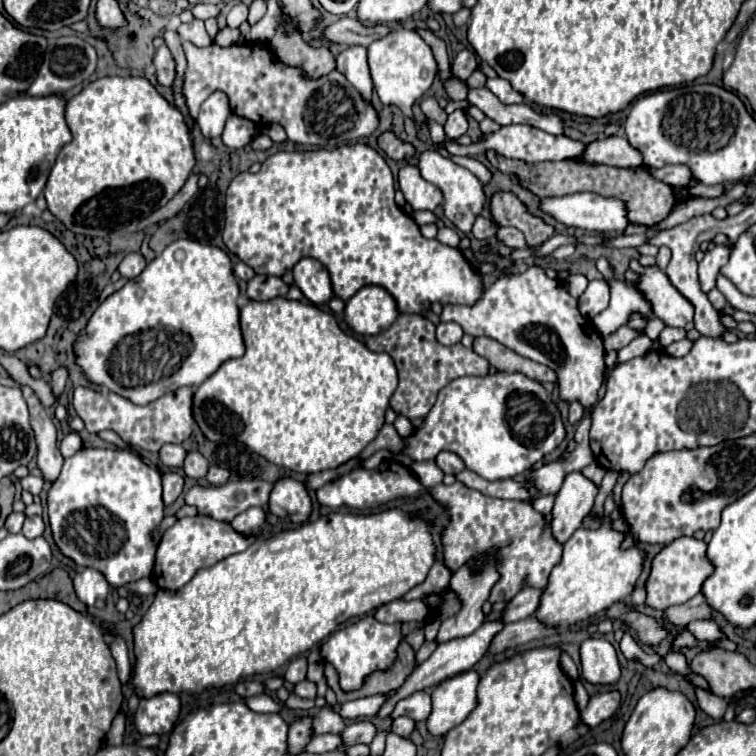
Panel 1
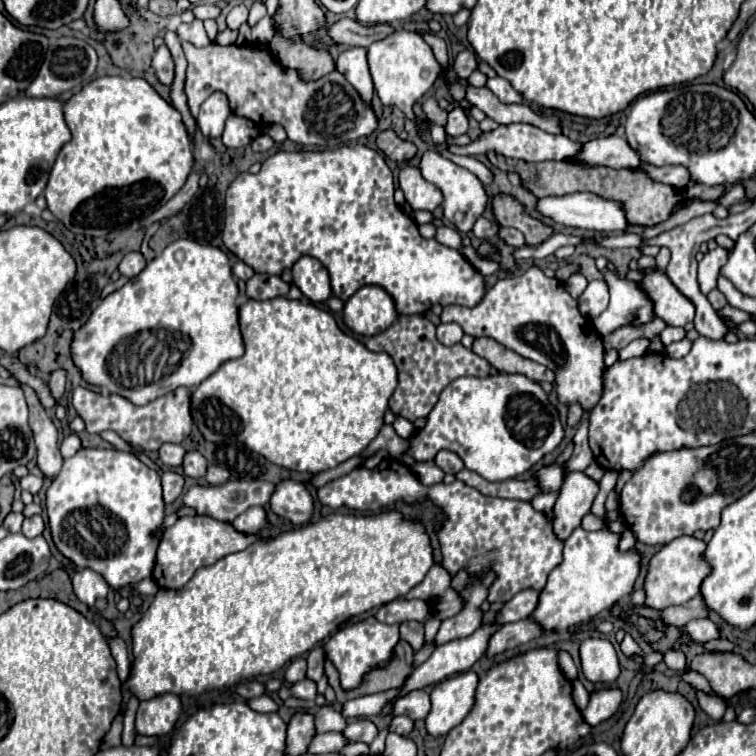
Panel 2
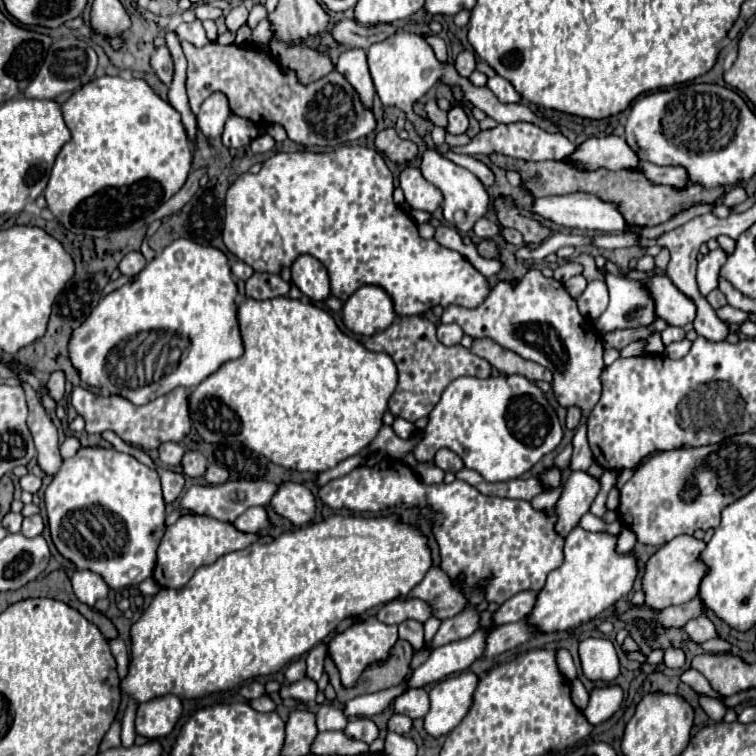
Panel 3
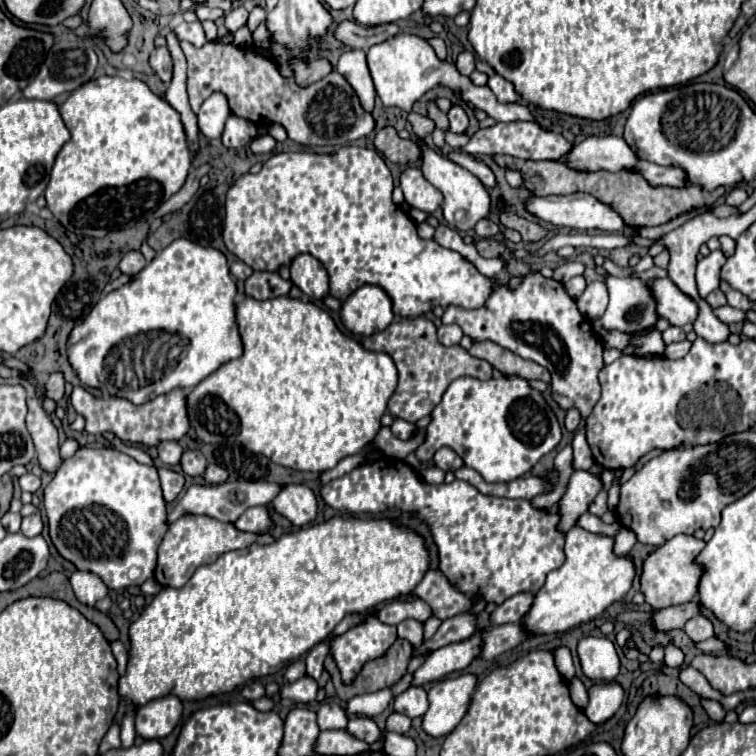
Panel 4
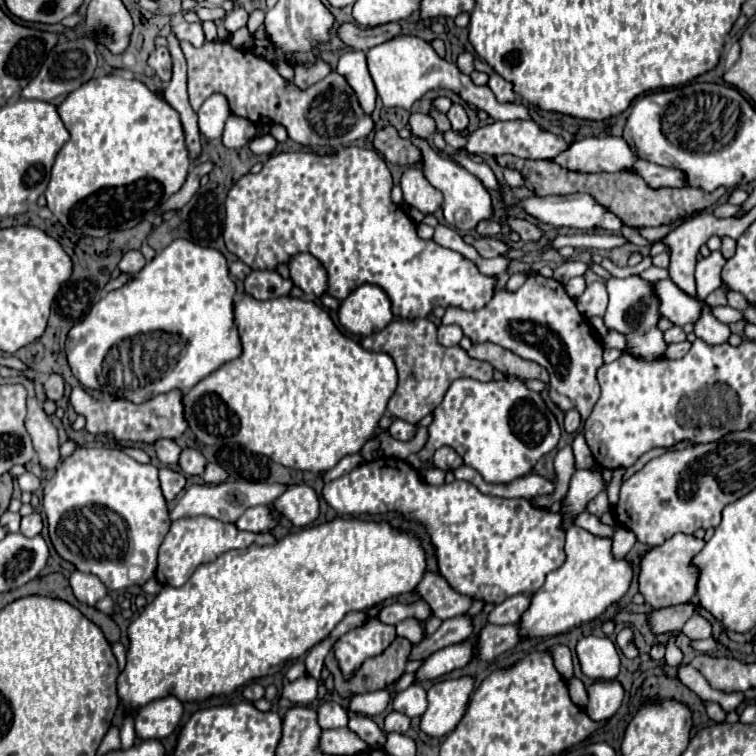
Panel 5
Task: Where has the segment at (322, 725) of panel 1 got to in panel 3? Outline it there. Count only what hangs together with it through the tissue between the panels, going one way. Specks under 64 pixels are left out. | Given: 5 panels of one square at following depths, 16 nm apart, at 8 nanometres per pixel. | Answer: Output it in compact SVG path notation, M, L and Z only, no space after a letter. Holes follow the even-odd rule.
M324 702L316 712L316 724L320 732L326 730L344 730L348 724L348 718L344 716L344 710L338 704Z

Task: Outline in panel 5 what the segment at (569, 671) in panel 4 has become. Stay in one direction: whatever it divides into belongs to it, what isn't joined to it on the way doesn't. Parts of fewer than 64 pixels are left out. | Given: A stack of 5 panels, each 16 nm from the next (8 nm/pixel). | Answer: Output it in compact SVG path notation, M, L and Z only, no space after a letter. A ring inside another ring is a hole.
M556 645L549 652L558 672L565 678L574 676L574 667L570 649L565 645Z

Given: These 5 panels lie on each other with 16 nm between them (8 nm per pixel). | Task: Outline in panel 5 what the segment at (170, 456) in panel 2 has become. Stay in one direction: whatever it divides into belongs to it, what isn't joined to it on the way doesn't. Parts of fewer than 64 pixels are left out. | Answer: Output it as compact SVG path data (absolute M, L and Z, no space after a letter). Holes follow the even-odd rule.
M156 440L154 450L156 450L156 456L162 464L176 464L176 460L182 452L182 448L174 440Z

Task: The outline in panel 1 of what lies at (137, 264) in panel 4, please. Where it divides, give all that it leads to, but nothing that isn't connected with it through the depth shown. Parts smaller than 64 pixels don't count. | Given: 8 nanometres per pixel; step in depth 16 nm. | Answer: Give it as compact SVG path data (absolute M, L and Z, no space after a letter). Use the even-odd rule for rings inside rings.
M132 252L132 254L124 256L124 260L122 260L120 266L118 266L120 274L122 274L124 278L130 278L130 280L136 278L144 268L146 268L146 260L144 260L144 256L138 254L138 252Z

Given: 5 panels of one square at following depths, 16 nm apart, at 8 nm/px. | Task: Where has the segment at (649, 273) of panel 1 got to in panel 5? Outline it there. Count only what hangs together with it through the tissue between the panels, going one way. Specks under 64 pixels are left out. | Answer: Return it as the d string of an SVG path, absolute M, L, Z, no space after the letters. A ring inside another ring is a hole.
M670 278L654 284L656 294L660 296L660 312L676 326L696 324L700 318L700 304L690 294L682 292Z

